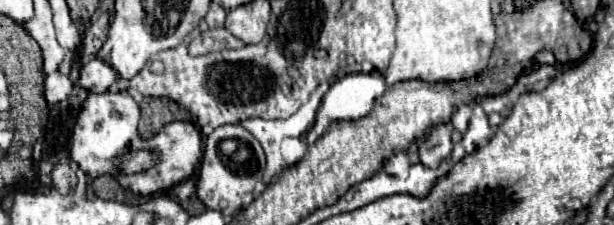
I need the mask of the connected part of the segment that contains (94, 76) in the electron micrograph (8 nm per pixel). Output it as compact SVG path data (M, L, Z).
M100 58L90 60L88 64L84 64L84 70L80 70L80 86L84 86L88 92L94 94L106 92L116 80L118 72Z

